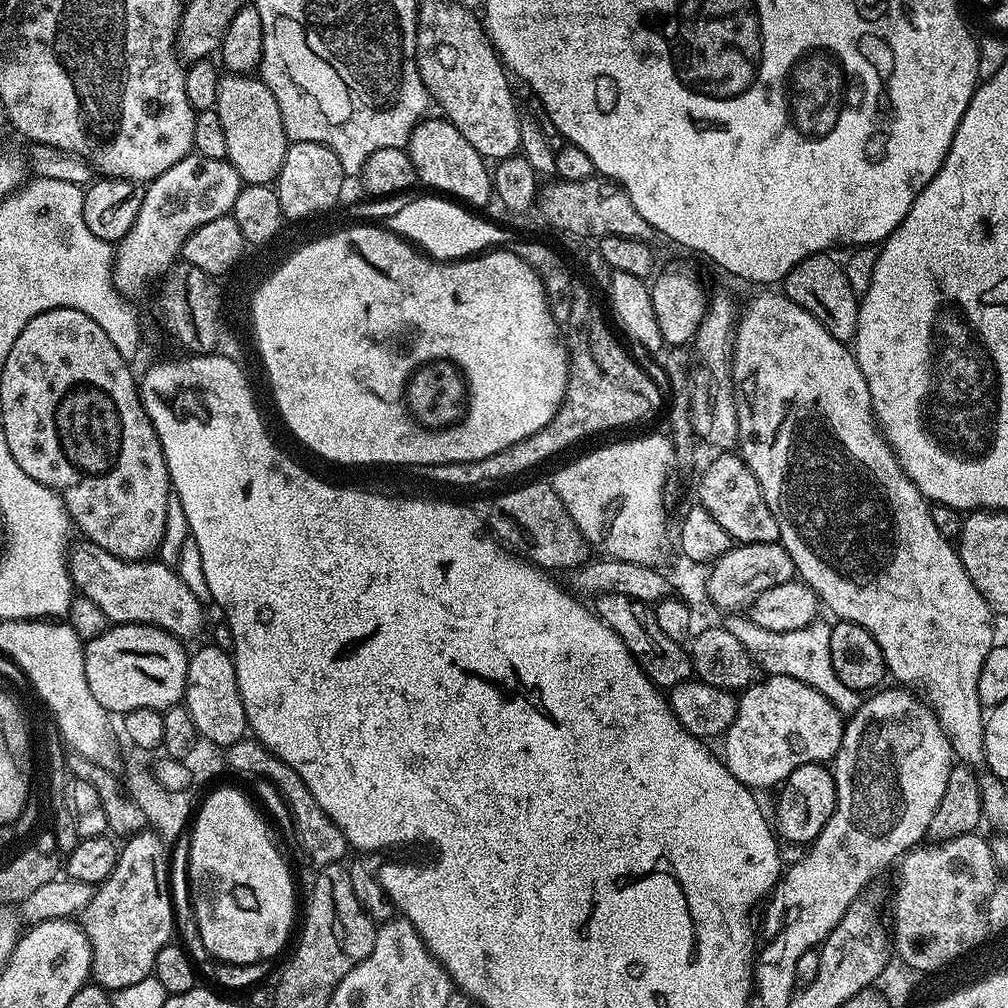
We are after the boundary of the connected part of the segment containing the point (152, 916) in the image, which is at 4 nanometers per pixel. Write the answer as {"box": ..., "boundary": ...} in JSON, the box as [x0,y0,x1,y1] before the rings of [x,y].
{"box":[78,830,172,990],"boundary":[[[155,830],[136,832],[123,841],[116,865],[108,877],[93,893],[90,906],[81,912],[78,920],[92,947],[91,979],[101,988],[115,990],[134,986],[142,978],[152,975],[154,958],[158,950],[172,939],[172,892],[168,889],[168,848],[165,838]]]}

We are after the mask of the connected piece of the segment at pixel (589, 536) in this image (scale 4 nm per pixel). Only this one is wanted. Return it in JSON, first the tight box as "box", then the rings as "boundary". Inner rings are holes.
{"box":[556,435,673,564],"boundary":[[[652,435],[644,443],[626,444],[581,460],[576,467],[560,473],[556,485],[560,490],[558,498],[566,506],[570,518],[576,523],[581,535],[601,557],[614,560],[629,560],[639,564],[657,563],[657,557],[665,546],[664,528],[664,483],[670,479],[669,466],[673,463],[673,444],[667,435],[657,439]]]}

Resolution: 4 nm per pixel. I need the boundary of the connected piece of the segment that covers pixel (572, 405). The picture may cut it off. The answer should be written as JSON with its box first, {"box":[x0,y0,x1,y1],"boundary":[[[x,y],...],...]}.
{"box":[428,302,646,488],"boundary":[[[576,302],[572,305],[572,313],[566,322],[569,328],[566,335],[566,344],[570,349],[568,354],[568,385],[564,391],[564,401],[560,408],[550,418],[542,430],[522,438],[522,442],[514,442],[514,446],[506,446],[506,450],[498,450],[498,454],[490,454],[490,458],[471,460],[464,462],[464,468],[435,468],[428,464],[428,482],[435,484],[453,484],[456,488],[472,488],[475,484],[484,484],[487,480],[508,480],[518,478],[522,469],[529,464],[534,464],[543,456],[556,452],[564,447],[568,441],[576,440],[578,436],[592,432],[593,429],[607,428],[608,425],[622,424],[625,421],[636,420],[646,409],[646,403],[640,396],[632,395],[632,392],[621,391],[613,387],[596,371],[596,365],[592,364],[591,356],[588,356],[588,348],[585,348],[585,316],[588,310],[584,302]]]}

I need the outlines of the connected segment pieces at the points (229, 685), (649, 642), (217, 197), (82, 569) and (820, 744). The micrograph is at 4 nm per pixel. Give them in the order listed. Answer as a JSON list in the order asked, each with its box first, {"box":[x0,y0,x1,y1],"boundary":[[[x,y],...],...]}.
[{"box":[182,643,249,750],"boundary":[[[214,643],[205,644],[205,648],[189,655],[182,703],[194,720],[197,737],[214,742],[218,747],[227,750],[234,742],[245,739],[249,731],[236,677],[236,661]]]},{"box":[594,594,693,690],"boundary":[[[610,594],[595,597],[594,611],[606,627],[614,630],[614,634],[618,634],[622,642],[626,642],[626,650],[630,650],[646,678],[650,678],[650,682],[657,688],[671,690],[684,680],[693,679],[689,649],[683,643],[674,641],[658,626],[653,609],[649,605],[643,604],[640,600],[631,600],[622,594]]]},{"box":[112,154,241,290],"boundary":[[[189,154],[174,162],[170,170],[144,188],[142,210],[138,210],[134,226],[130,226],[128,233],[115,245],[112,276],[116,287],[124,290],[127,284],[140,284],[156,272],[163,273],[166,266],[178,260],[186,238],[190,238],[198,226],[206,226],[206,222],[214,222],[214,218],[231,213],[234,198],[238,198],[241,187],[238,170],[234,170],[228,159]]]},{"box":[70,542,205,642],"boundary":[[[91,542],[80,544],[77,549],[76,547],[73,549],[70,558],[75,591],[81,596],[90,598],[90,602],[95,602],[112,624],[152,624],[155,628],[169,632],[181,642],[188,642],[191,636],[196,636],[203,630],[205,605],[192,593],[190,586],[186,586],[186,582],[175,567],[167,568],[166,565],[159,564],[156,558],[123,560],[120,556],[102,550],[97,544]]]},{"box":[722,675,845,790],"boundary":[[[785,675],[764,680],[739,695],[735,717],[722,738],[724,764],[753,790],[777,787],[798,766],[833,761],[841,748],[845,725],[843,715],[813,687]]]}]

